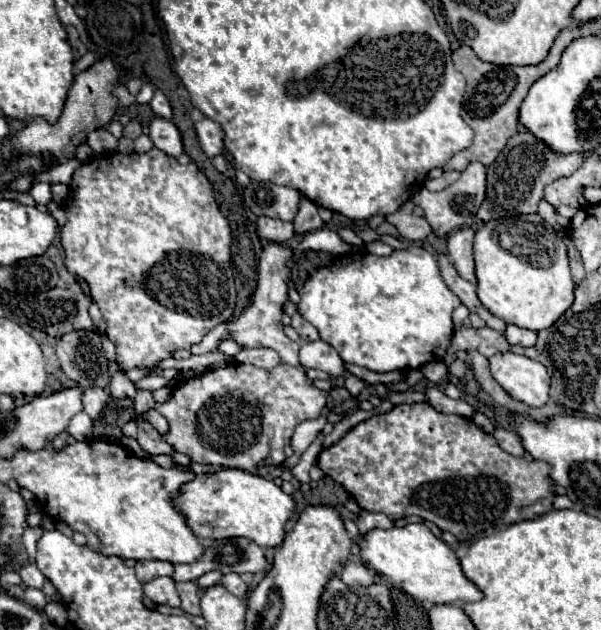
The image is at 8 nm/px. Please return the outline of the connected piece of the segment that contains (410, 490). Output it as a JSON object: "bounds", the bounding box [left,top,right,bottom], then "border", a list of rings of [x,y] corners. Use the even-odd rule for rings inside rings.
{"bounds":[317,404,555,542],"border":[[[401,404],[387,414],[377,414],[357,424],[337,444],[319,454],[317,466],[339,482],[363,510],[383,512],[391,520],[419,516],[451,532],[459,542],[475,540],[493,528],[509,526],[517,520],[541,516],[541,512],[553,508],[555,498],[555,482],[549,476],[549,464],[511,456],[499,448],[491,434],[475,426],[471,418],[441,414],[429,404]]]}

